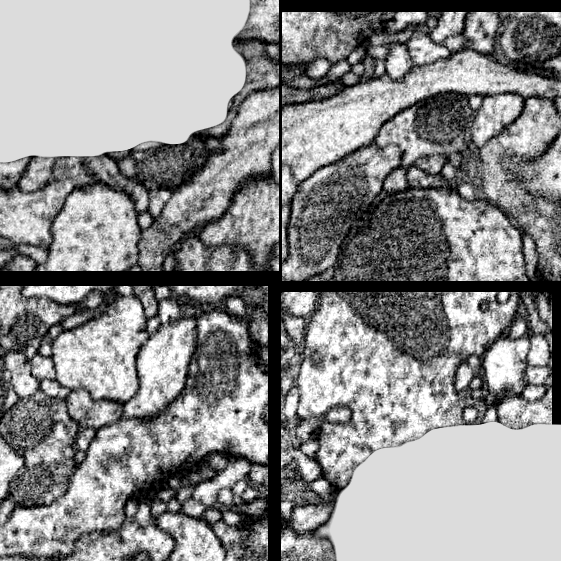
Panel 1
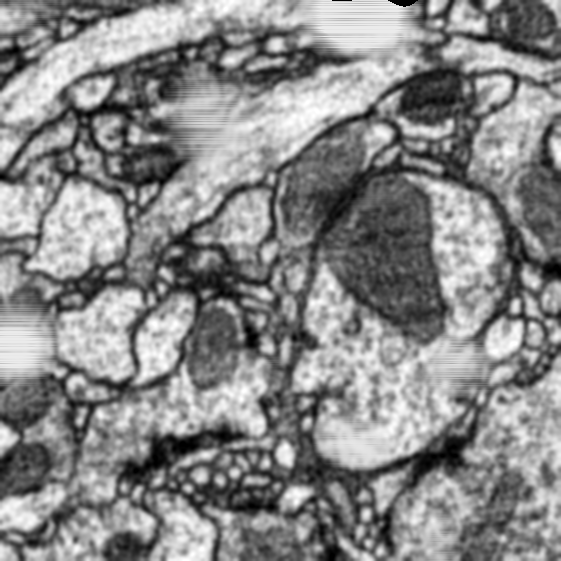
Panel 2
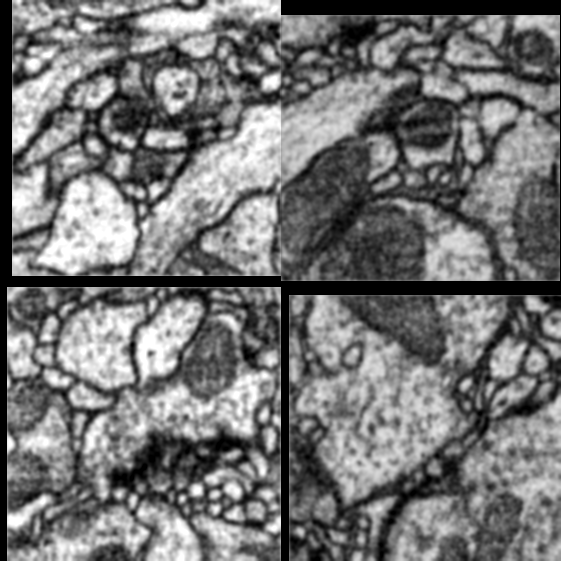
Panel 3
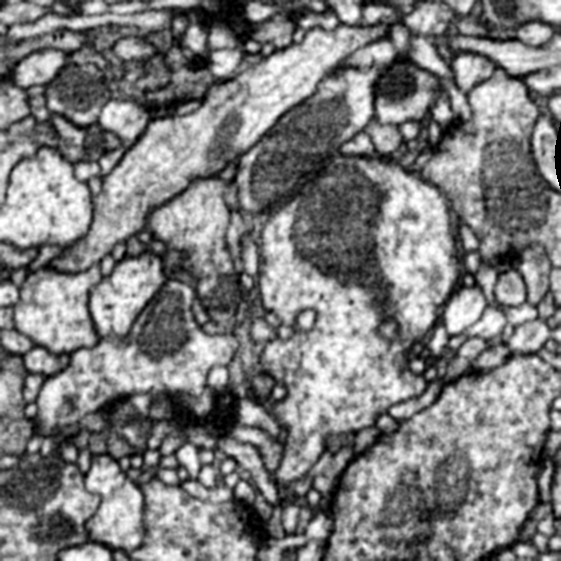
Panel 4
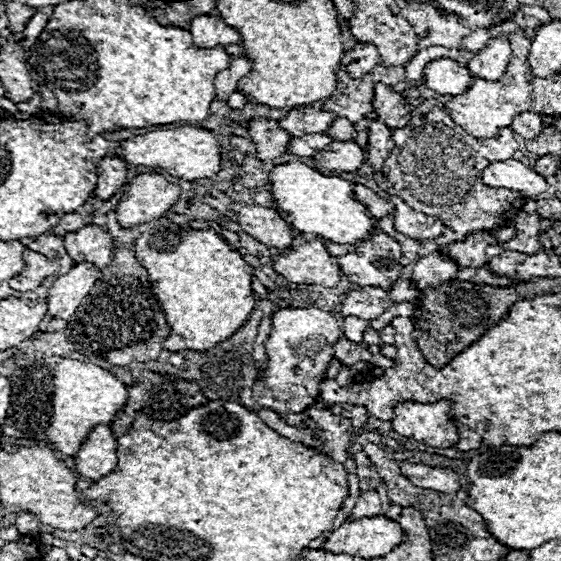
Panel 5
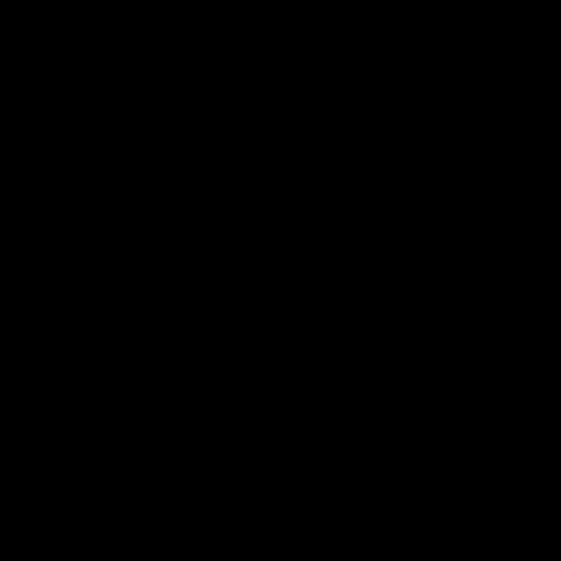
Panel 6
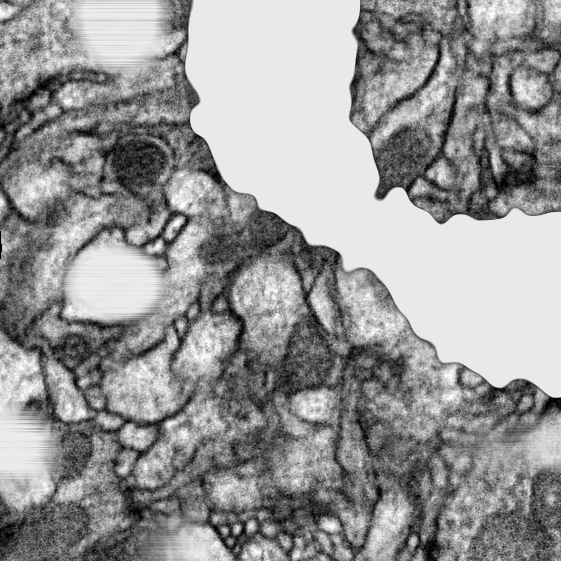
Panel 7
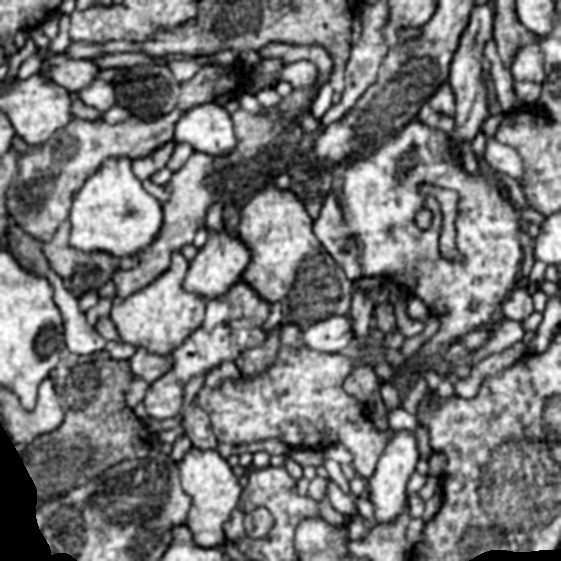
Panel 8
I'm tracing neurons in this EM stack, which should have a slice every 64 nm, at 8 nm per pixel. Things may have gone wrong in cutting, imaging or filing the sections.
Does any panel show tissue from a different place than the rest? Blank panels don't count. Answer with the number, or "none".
5

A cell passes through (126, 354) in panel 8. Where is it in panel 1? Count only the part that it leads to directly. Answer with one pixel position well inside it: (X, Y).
(52, 388)

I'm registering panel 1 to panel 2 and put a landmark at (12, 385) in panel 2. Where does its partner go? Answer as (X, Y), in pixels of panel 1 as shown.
(16, 407)

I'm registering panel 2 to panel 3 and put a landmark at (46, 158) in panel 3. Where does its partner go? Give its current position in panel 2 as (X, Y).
(36, 161)

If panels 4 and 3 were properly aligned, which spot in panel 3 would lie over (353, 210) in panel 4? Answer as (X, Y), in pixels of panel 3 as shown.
(388, 249)

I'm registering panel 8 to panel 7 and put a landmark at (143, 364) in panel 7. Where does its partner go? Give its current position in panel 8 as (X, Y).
(151, 294)

